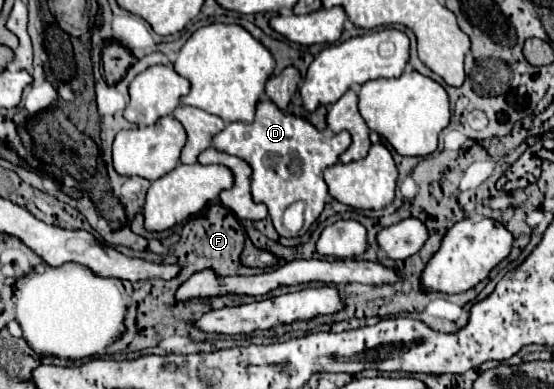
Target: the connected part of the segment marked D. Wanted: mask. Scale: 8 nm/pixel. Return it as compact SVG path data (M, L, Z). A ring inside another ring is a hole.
M260 100L256 106L256 120L252 124L246 122L230 122L222 132L212 138L212 146L220 152L234 154L246 160L252 166L252 198L254 202L262 202L268 206L268 216L274 222L274 228L280 236L290 236L290 232L282 226L282 212L292 202L302 200L306 204L304 218L306 230L320 216L324 204L328 202L328 188L322 180L322 170L336 164L338 156L350 146L350 134L328 134L316 130L308 120L278 110L278 106L270 100ZM266 154L276 154L278 162L274 166L264 164ZM294 156L300 158L300 172L290 170L290 162Z

